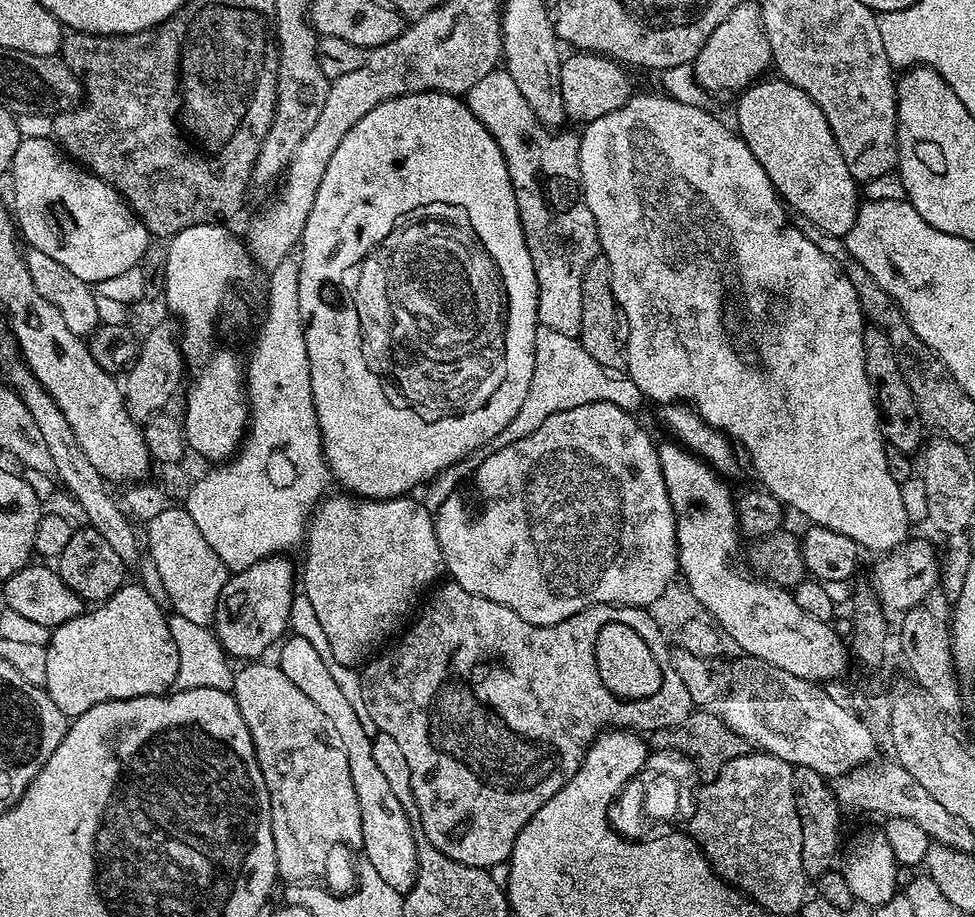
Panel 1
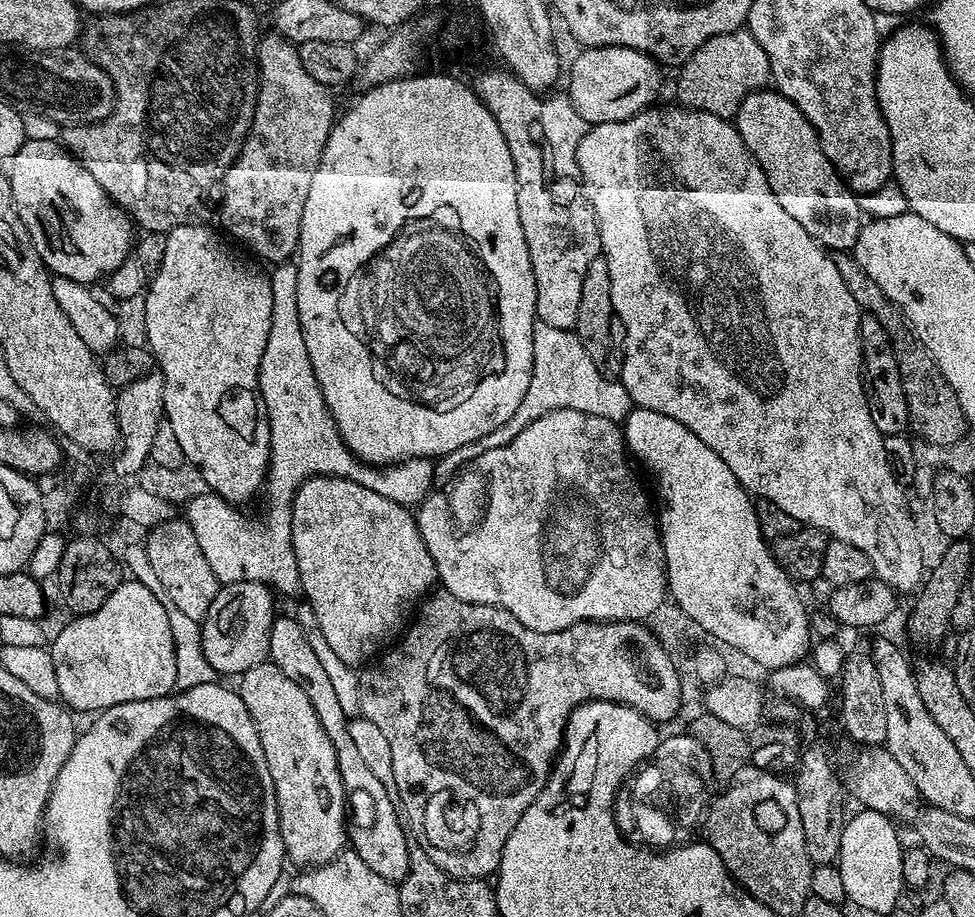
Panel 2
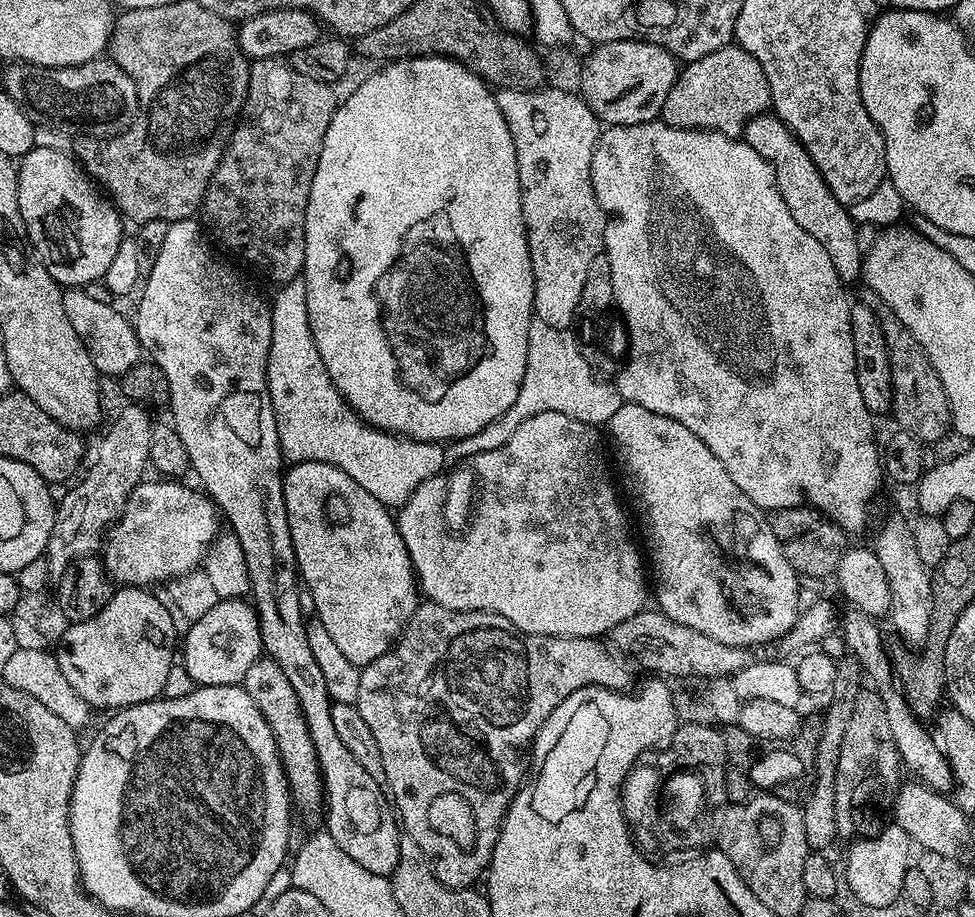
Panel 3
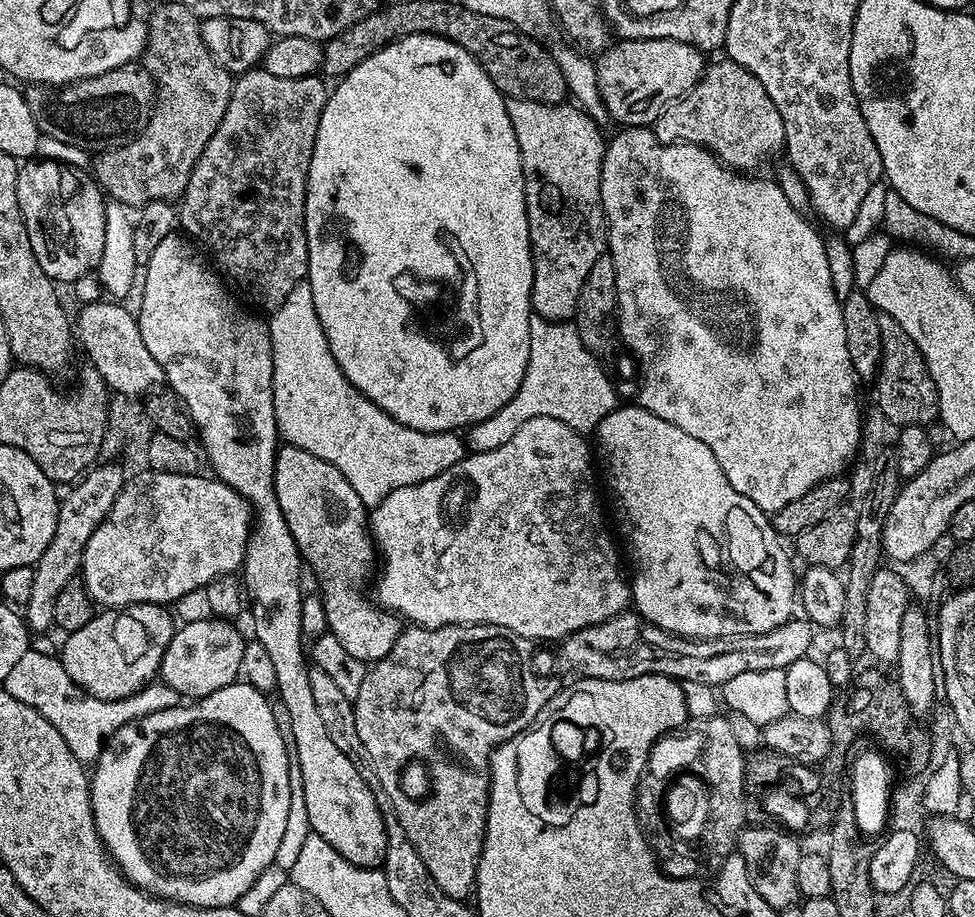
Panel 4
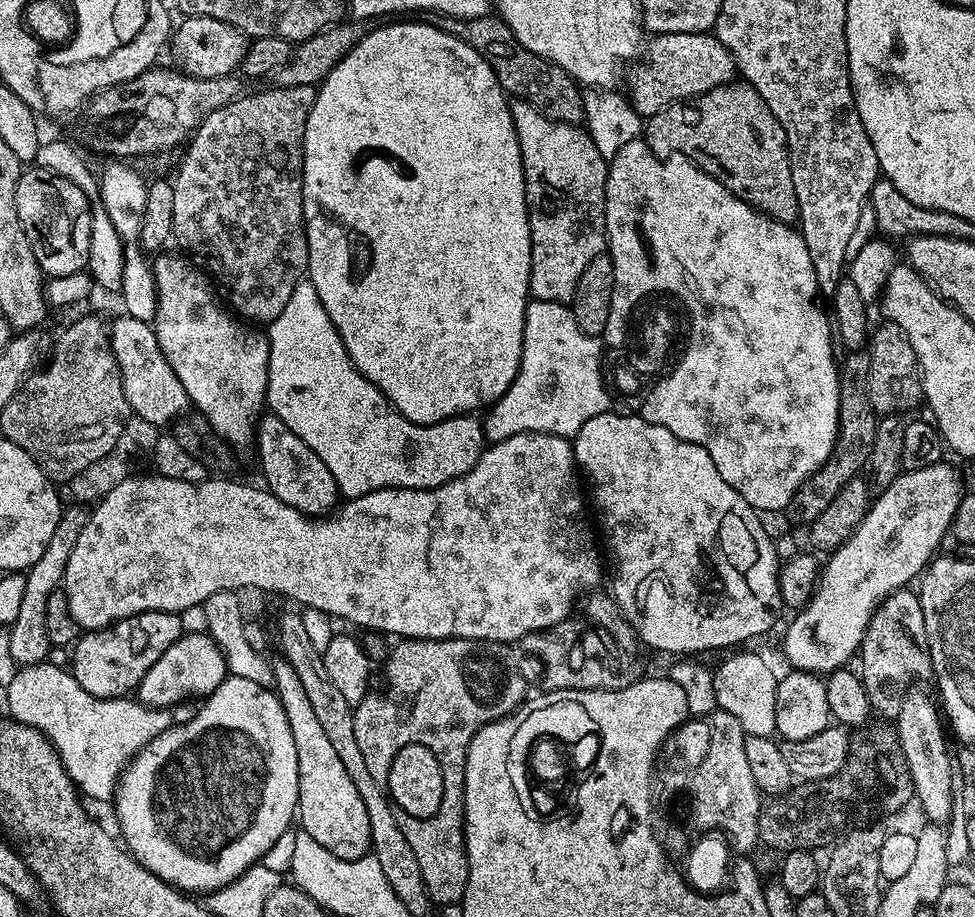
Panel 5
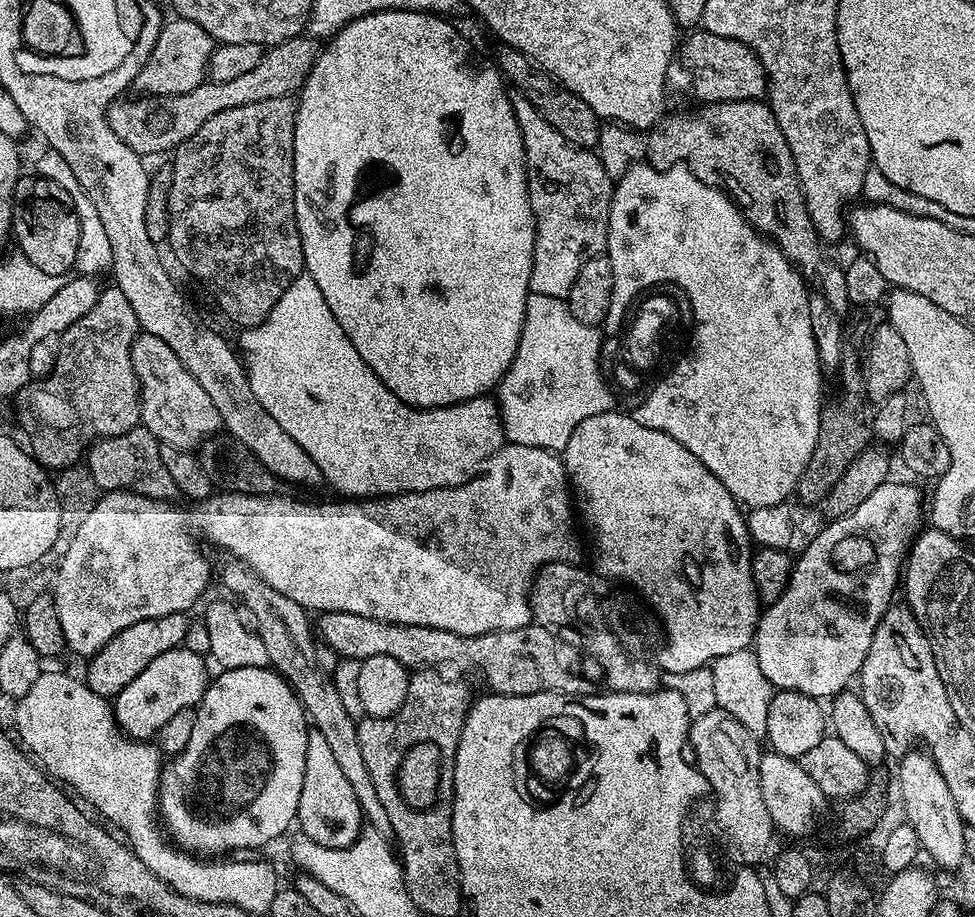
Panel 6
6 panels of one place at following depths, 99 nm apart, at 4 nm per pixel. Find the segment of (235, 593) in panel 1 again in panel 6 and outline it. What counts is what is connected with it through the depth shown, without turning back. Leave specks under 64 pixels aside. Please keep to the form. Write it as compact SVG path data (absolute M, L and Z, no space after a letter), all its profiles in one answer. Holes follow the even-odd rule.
M183 646L166 650L166 654L158 654L158 658L154 658L154 662L150 662L150 666L146 666L146 670L142 670L142 674L138 674L138 678L134 678L134 682L126 685L114 698L114 715L120 731L133 740L148 742L159 733L162 726L166 726L166 722L170 722L170 718L174 718L174 714L178 714L178 710L196 708L210 683L208 668L204 663L205 657Z

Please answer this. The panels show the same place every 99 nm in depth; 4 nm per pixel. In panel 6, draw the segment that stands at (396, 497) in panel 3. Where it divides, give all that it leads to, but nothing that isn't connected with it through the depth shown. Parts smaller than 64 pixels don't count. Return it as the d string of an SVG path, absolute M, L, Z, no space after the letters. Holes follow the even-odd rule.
M302 274L298 278L294 278L294 282L290 282L286 294L282 294L282 298L278 298L274 310L270 310L268 317L259 326L241 331L239 335L238 352L248 373L250 390L254 390L254 398L258 398L258 402L262 402L266 414L270 414L270 418L274 418L274 422L278 422L278 426L282 426L282 430L286 430L286 434L290 434L290 438L294 442L298 442L298 446L302 446L302 450L306 450L306 454L310 454L310 458L314 458L314 462L318 462L321 477L326 484L328 480L330 487L337 488L342 494L341 497L383 498L399 496L402 492L425 492L426 490L462 486L466 482L470 482L470 478L477 476L484 463L506 443L504 427L500 421L500 406L491 395L475 396L466 402L451 404L445 408L411 408L406 402L402 402L402 398L398 398L398 394L394 394L388 389L378 378L378 374L374 374L374 370L370 370L370 366L366 366L366 362L362 362L362 354L358 354L358 350L354 350L354 346L350 342L350 338L346 338L342 326L338 326L338 318L334 318L334 314L330 314L330 306L326 306L326 298L322 298L322 290L318 290L318 282L314 282L314 278L310 278L307 274Z

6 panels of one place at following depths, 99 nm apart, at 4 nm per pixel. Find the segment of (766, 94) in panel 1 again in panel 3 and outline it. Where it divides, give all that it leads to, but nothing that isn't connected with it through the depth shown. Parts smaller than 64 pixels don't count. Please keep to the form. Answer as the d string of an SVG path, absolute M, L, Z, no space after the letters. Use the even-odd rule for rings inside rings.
M767 112L752 118L742 133L743 139L752 149L766 158L775 174L782 200L789 207L794 222L806 233L813 235L822 243L823 249L834 265L835 273L845 284L851 284L863 275L863 251L857 246L856 222L849 209L834 198L833 192L826 186L821 172L814 166L813 159L791 130L775 114Z

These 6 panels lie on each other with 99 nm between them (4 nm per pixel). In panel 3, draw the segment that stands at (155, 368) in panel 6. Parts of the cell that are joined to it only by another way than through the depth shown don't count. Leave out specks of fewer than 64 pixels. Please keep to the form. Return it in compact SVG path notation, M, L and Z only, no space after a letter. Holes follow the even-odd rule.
M72 286L64 292L64 309L66 318L70 318L70 326L74 326L74 334L82 338L82 346L86 346L86 354L90 354L90 362L94 362L100 376L119 378L126 370L141 363L142 349L133 321L118 314L112 304L97 302L91 298L91 291Z

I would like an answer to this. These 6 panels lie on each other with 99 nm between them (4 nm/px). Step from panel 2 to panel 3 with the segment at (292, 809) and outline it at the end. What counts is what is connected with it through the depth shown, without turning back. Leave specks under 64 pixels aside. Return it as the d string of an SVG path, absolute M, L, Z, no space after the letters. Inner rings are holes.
M261 658L246 670L246 678L242 687L250 698L254 698L254 706L262 710L262 718L270 726L274 734L276 749L284 767L284 776L288 779L290 800L308 816L321 815L326 804L324 795L324 779L320 773L318 754L314 750L314 742L310 738L310 730L306 726L306 718L302 714L302 706L298 706L298 694L294 694L294 686L290 686L286 674L273 660Z

